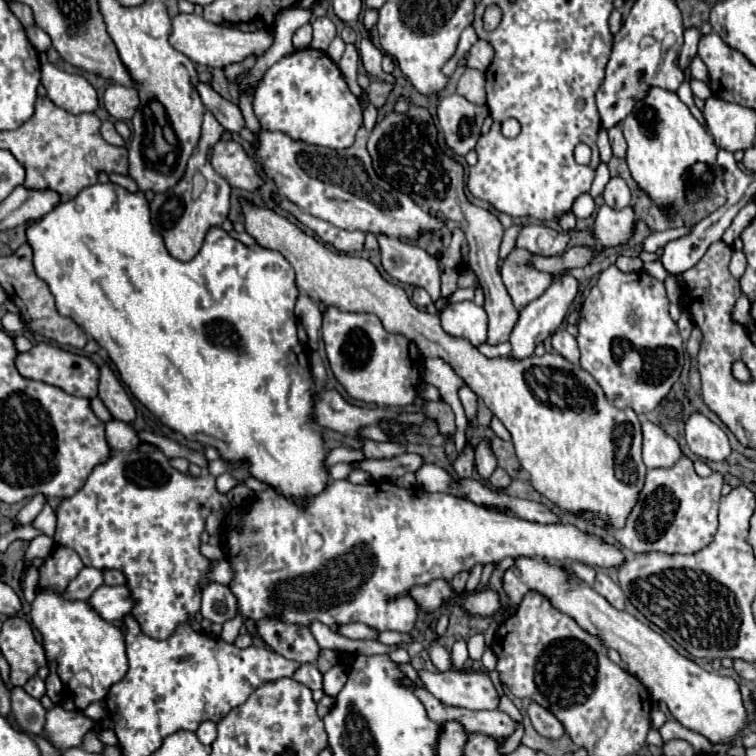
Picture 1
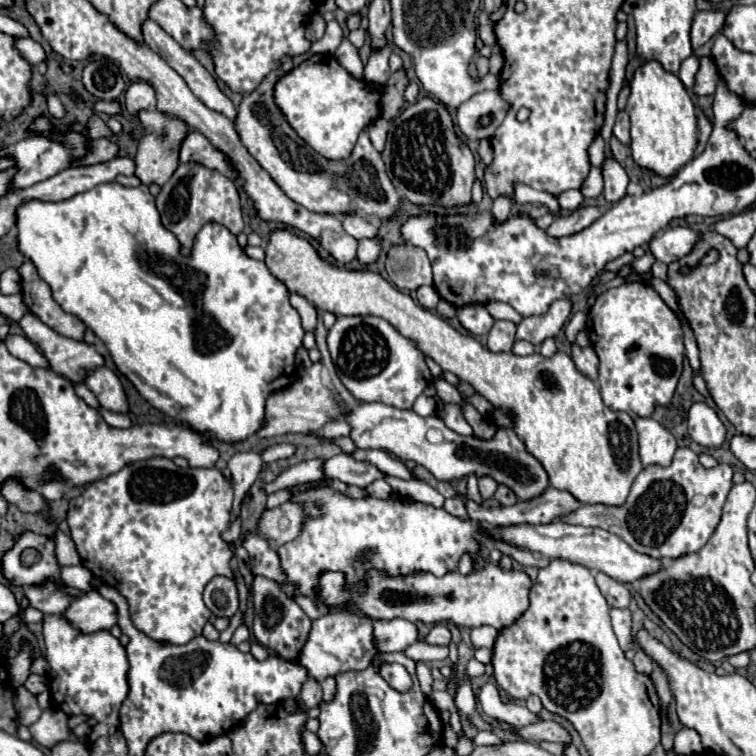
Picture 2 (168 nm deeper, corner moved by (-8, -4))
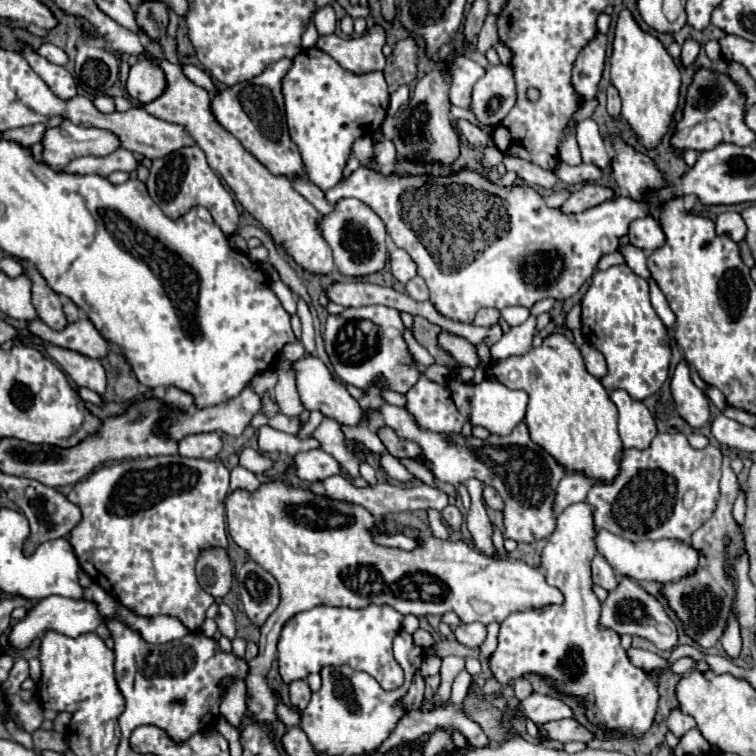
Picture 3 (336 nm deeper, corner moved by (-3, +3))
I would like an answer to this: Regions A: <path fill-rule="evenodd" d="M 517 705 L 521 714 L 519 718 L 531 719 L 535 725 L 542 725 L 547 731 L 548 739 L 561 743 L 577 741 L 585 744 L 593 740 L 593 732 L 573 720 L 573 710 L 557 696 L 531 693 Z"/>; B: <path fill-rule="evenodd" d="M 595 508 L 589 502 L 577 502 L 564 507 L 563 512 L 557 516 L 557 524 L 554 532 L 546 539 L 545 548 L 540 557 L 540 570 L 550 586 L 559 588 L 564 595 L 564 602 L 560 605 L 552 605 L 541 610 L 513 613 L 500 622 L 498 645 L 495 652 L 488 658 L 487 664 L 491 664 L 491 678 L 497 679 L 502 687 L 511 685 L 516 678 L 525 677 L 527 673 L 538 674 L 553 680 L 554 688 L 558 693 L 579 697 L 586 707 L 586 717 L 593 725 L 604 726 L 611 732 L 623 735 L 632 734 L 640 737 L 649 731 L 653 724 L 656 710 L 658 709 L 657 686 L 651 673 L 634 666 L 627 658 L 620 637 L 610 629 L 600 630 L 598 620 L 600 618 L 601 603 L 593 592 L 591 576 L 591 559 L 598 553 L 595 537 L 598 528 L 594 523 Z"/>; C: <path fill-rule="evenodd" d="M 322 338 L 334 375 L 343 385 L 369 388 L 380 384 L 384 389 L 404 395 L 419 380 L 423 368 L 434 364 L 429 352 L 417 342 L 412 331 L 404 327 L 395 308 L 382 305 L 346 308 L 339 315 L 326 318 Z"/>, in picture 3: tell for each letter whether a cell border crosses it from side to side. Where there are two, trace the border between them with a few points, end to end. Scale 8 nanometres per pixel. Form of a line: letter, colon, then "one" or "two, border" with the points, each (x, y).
A: two, border (572, 719), (557, 719), (547, 721), (542, 725)
B: one
C: two, border (404, 327), (402, 337), (411, 356), (421, 369)

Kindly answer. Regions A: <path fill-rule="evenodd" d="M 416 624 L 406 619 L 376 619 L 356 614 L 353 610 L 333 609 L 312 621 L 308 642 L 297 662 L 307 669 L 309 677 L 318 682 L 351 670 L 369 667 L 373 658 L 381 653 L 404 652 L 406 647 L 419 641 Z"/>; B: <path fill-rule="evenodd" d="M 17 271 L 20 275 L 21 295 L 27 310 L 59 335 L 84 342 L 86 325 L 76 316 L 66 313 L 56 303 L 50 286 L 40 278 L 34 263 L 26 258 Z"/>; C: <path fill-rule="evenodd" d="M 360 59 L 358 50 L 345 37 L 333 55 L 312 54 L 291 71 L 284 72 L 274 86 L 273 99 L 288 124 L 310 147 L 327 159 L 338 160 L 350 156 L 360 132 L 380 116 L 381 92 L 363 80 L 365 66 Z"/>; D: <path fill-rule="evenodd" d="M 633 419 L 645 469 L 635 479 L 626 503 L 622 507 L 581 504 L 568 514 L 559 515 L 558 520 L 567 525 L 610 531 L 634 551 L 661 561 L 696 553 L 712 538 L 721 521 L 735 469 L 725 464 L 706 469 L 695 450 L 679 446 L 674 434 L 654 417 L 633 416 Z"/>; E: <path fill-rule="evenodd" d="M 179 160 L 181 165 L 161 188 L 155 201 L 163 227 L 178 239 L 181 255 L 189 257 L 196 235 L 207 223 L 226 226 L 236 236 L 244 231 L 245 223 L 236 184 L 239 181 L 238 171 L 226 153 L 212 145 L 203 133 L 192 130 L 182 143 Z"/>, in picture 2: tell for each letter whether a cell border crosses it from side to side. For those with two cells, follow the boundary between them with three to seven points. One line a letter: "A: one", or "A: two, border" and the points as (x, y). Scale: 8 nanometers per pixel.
A: two, border (373, 620), (371, 630), (372, 643), (379, 653)
B: one
C: two, border (333, 55), (353, 76), (362, 80)
D: two, border (679, 446), (667, 466), (650, 464), (645, 468)
E: two, border (181, 164), (188, 161), (201, 163), (207, 168), (215, 169), (224, 174), (235, 183)

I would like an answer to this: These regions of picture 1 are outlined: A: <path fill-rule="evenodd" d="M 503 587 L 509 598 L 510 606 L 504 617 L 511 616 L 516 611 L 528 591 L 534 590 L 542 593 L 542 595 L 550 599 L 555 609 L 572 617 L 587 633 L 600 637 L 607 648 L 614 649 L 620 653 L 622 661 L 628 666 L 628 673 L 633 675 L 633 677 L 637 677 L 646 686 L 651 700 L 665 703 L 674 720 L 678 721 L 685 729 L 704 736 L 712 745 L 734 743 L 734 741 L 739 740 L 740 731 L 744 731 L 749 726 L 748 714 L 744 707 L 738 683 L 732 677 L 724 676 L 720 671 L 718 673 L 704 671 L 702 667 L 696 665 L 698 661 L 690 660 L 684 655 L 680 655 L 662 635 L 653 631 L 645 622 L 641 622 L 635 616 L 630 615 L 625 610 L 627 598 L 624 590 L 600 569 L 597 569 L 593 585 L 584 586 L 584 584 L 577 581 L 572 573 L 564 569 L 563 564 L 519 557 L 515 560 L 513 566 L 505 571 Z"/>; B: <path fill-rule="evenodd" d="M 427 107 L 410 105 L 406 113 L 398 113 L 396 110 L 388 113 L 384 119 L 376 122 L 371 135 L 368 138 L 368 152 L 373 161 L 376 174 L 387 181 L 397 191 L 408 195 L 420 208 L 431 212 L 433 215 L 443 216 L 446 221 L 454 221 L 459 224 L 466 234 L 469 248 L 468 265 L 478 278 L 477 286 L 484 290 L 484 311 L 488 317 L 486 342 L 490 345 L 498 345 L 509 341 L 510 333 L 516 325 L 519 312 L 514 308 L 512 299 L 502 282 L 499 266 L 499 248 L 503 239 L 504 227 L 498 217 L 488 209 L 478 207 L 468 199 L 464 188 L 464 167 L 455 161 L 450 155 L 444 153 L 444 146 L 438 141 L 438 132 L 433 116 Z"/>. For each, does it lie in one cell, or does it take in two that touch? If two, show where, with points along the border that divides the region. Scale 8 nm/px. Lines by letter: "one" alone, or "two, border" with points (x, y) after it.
A: two, border (591, 588), (601, 594), (615, 608), (624, 610)
B: one

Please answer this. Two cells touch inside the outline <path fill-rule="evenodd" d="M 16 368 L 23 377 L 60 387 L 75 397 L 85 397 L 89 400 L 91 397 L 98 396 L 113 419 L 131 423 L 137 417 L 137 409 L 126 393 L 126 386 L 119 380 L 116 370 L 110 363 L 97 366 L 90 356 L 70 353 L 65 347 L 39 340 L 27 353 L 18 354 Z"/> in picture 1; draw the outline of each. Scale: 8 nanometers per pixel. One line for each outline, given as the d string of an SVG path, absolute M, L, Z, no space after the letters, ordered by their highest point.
M37 341L27 353L18 354L16 368L23 377L60 387L75 397L85 397L89 400L91 397L98 396L99 366L90 356L70 353L65 347L57 346L57 344Z
M110 363L99 366L98 398L113 419L131 423L137 417L137 409L126 392L126 386L119 380L116 370Z

